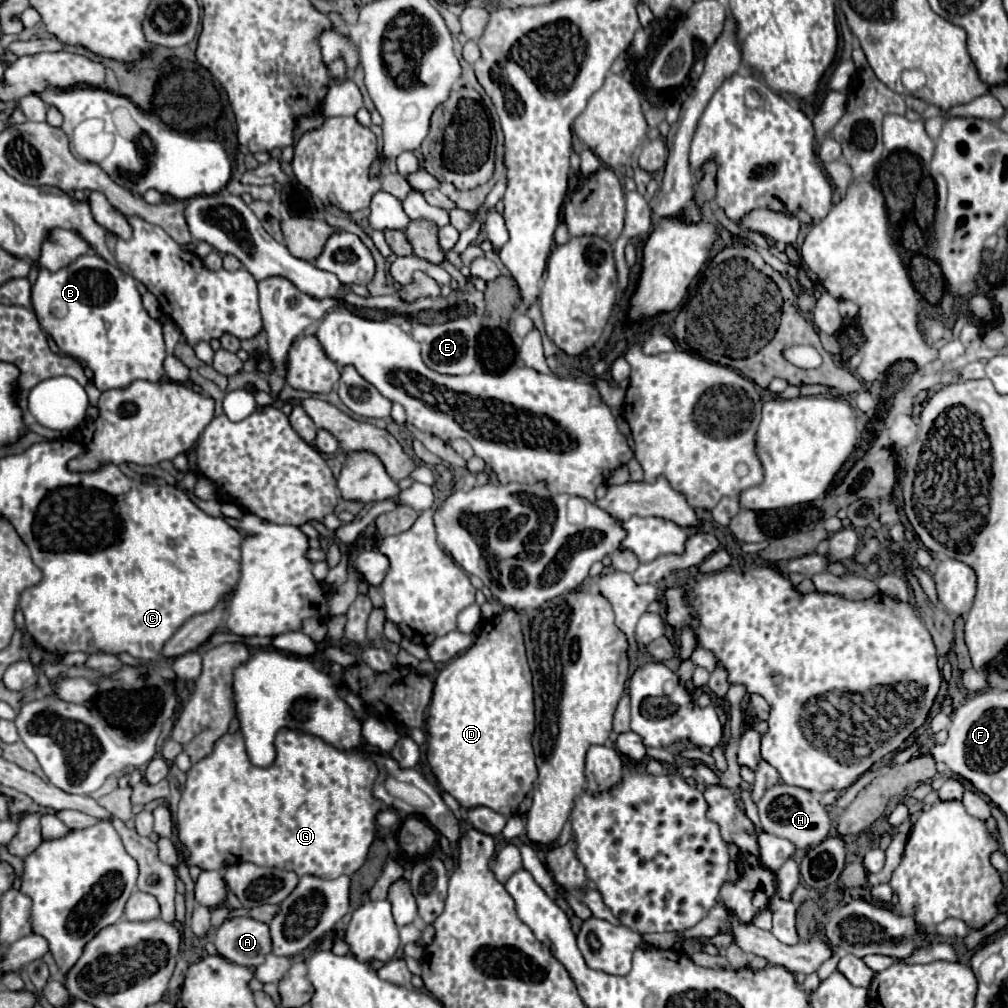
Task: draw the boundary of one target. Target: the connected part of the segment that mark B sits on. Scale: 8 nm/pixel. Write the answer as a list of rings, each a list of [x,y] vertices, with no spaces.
[[[97,253],[81,255],[77,261],[55,273],[41,269],[31,289],[31,307],[41,329],[57,343],[57,347],[69,357],[83,361],[93,371],[93,385],[99,391],[125,389],[137,379],[145,381],[163,379],[165,375],[163,361],[167,353],[161,323],[157,319],[151,319],[143,309],[135,279],[117,269],[115,265],[107,263]]]

